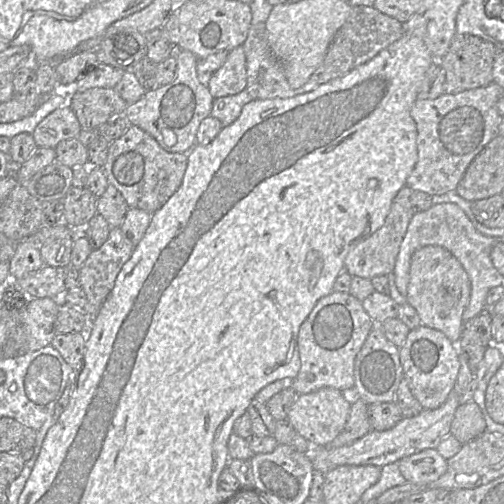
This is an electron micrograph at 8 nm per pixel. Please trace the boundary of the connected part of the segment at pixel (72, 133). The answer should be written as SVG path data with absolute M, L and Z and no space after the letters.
M64 105L47 115L32 135L37 147L55 148L61 141L78 138L81 130L73 109Z

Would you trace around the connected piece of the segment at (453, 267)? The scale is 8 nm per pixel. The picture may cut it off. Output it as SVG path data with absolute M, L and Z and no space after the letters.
M423 246L411 256L405 296L417 312L421 325L441 331L453 344L458 343L463 313L470 299L470 280L461 263L441 246Z

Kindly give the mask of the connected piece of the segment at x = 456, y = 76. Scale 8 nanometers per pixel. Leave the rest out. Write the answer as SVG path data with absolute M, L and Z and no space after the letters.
M456 33L447 53L437 59L445 70L445 93L456 94L493 83L492 70L497 53L498 49L490 41L471 34Z

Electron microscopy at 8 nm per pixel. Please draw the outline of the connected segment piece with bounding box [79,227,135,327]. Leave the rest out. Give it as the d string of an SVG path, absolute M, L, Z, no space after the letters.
M110 227L105 243L100 248L92 250L79 269L81 288L88 300L86 315L89 318L89 327L112 291L116 278L129 260L134 247L119 227Z

